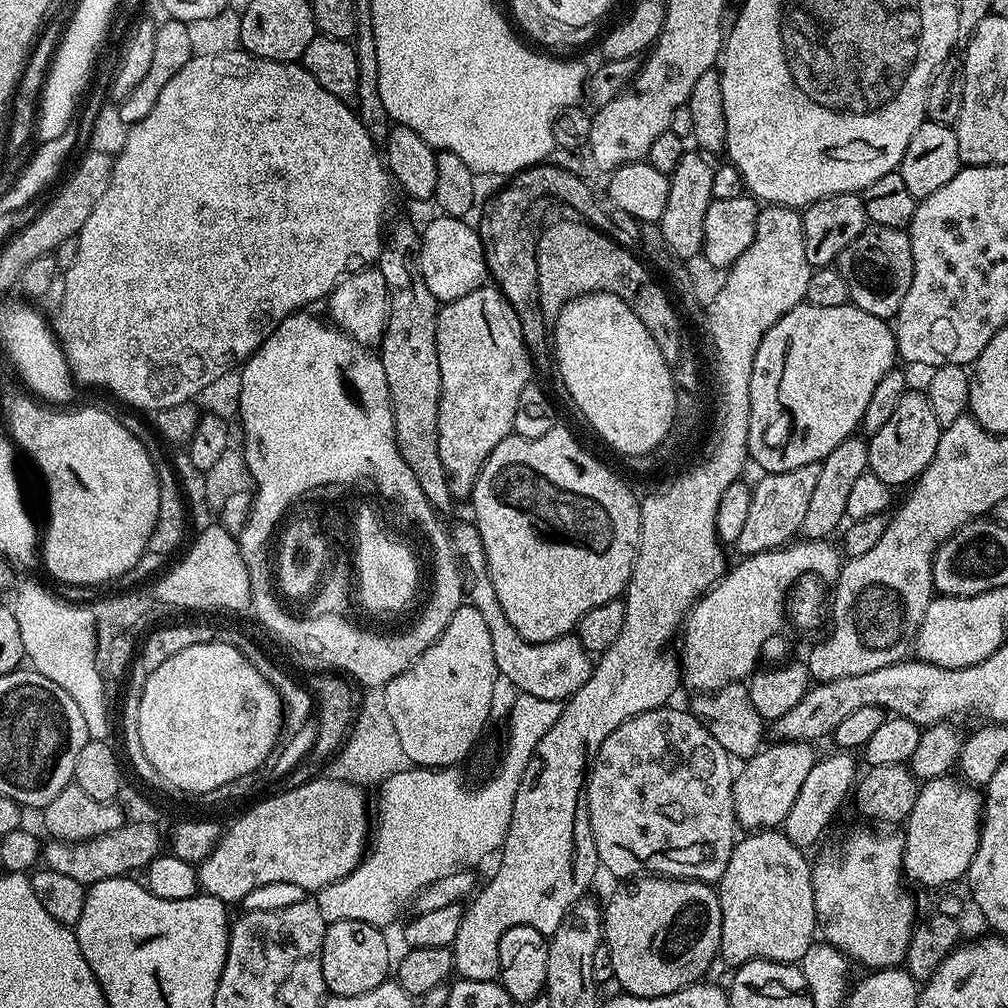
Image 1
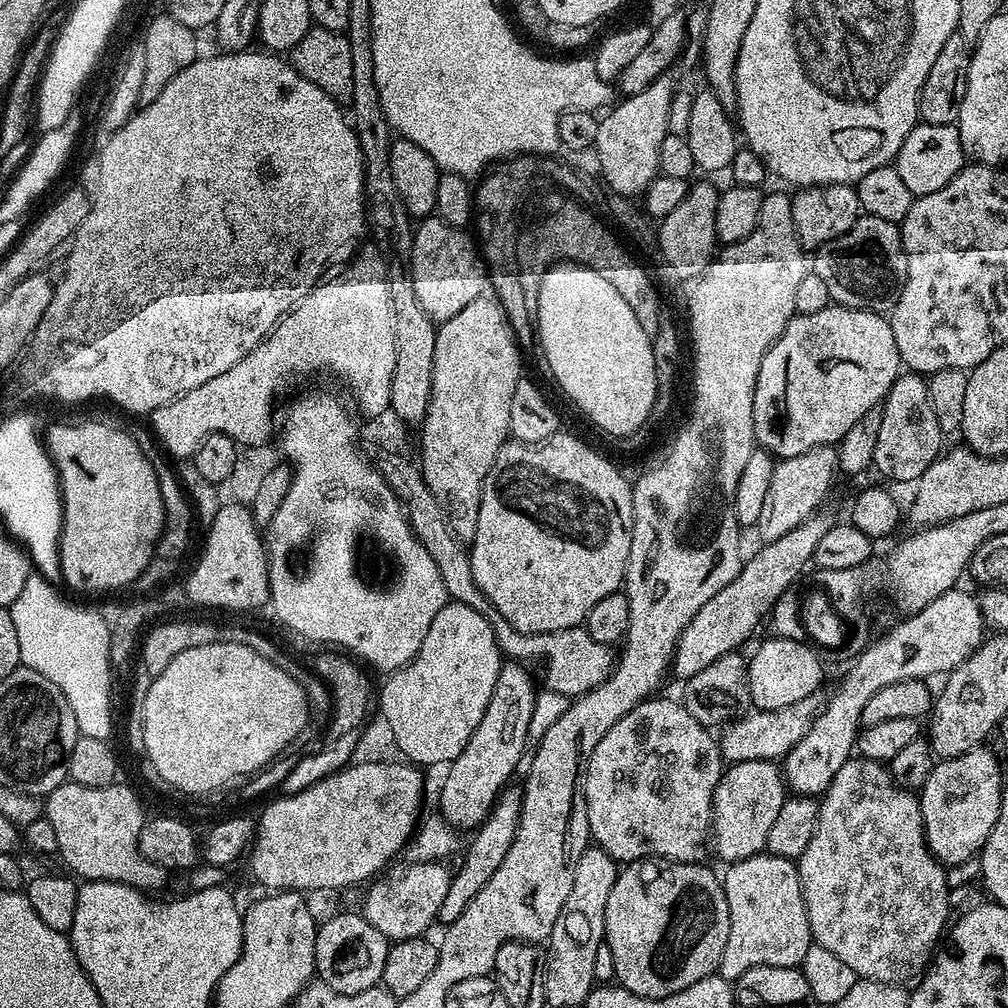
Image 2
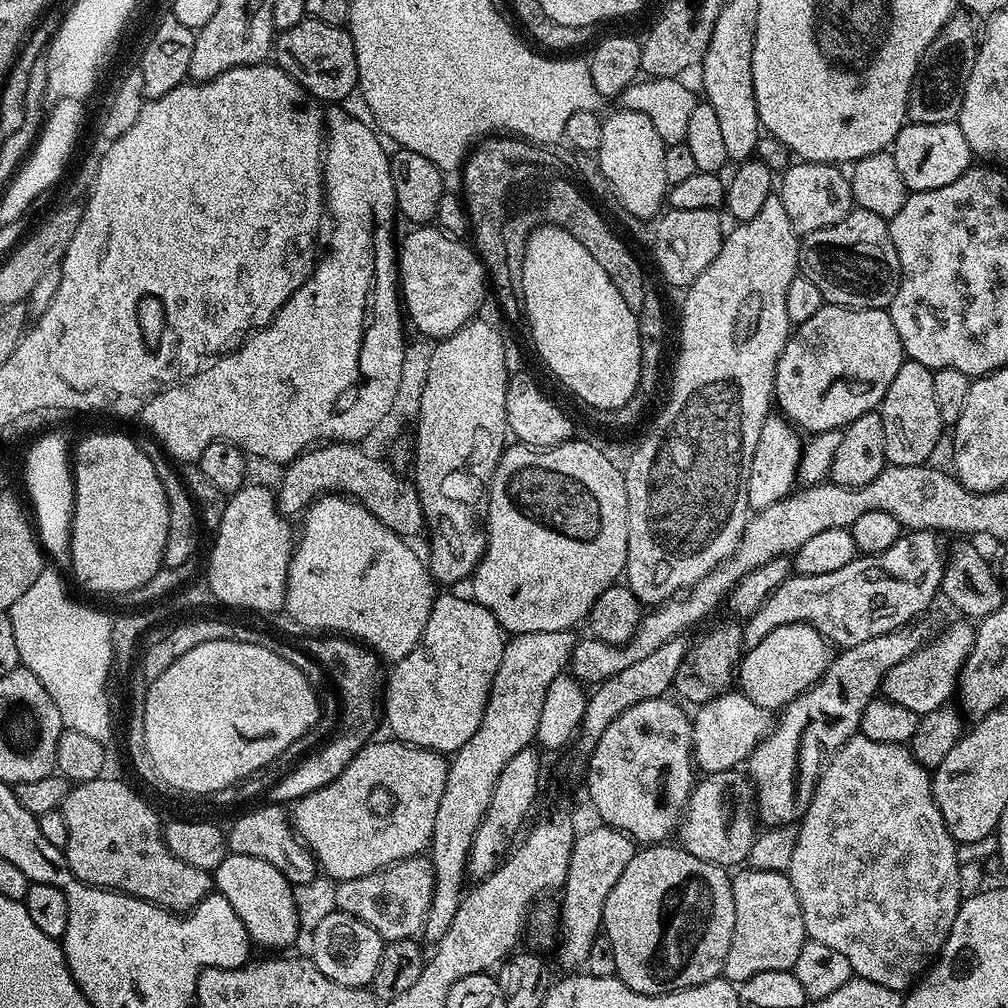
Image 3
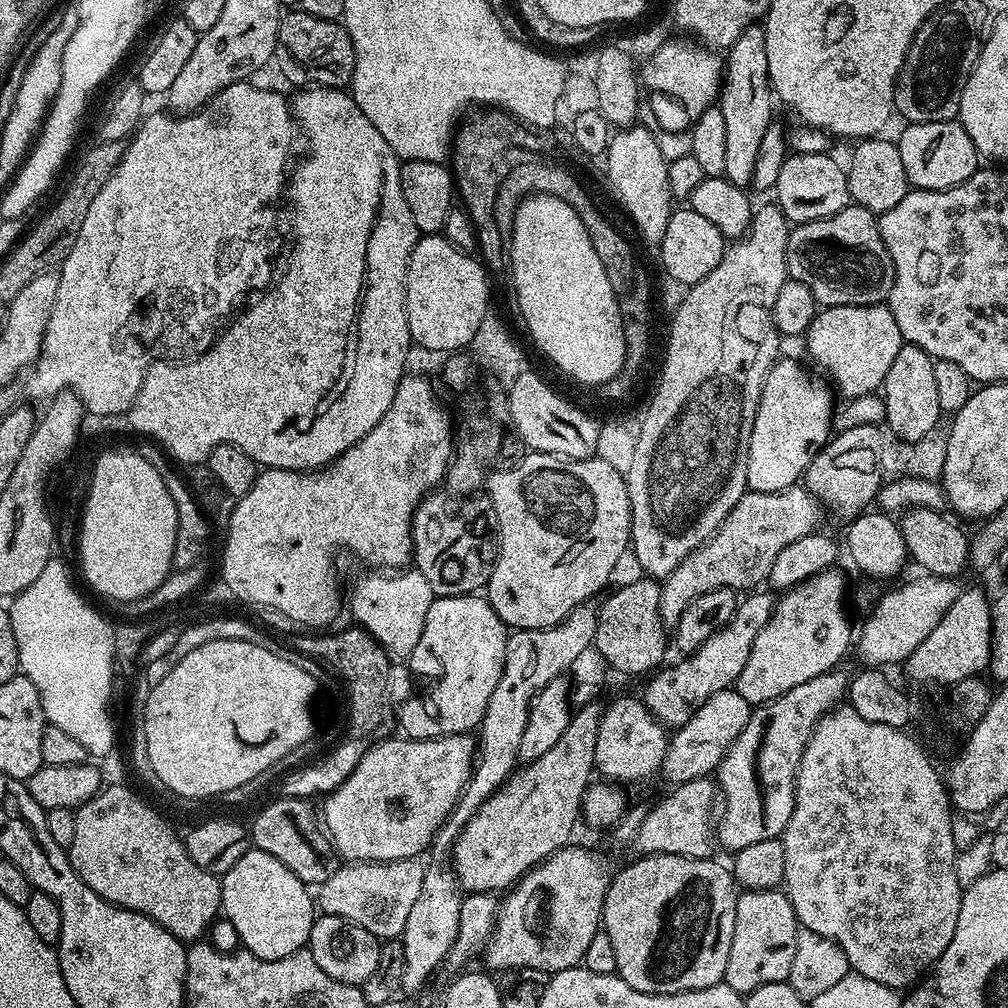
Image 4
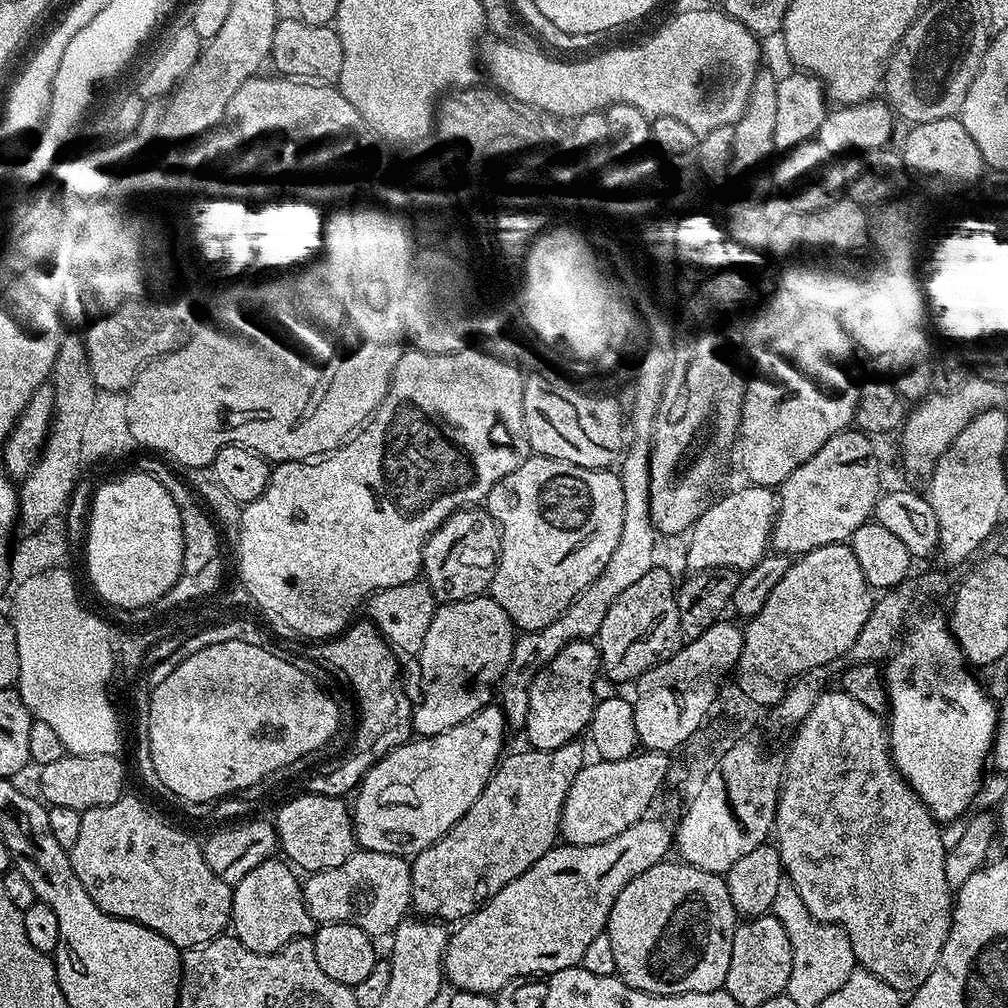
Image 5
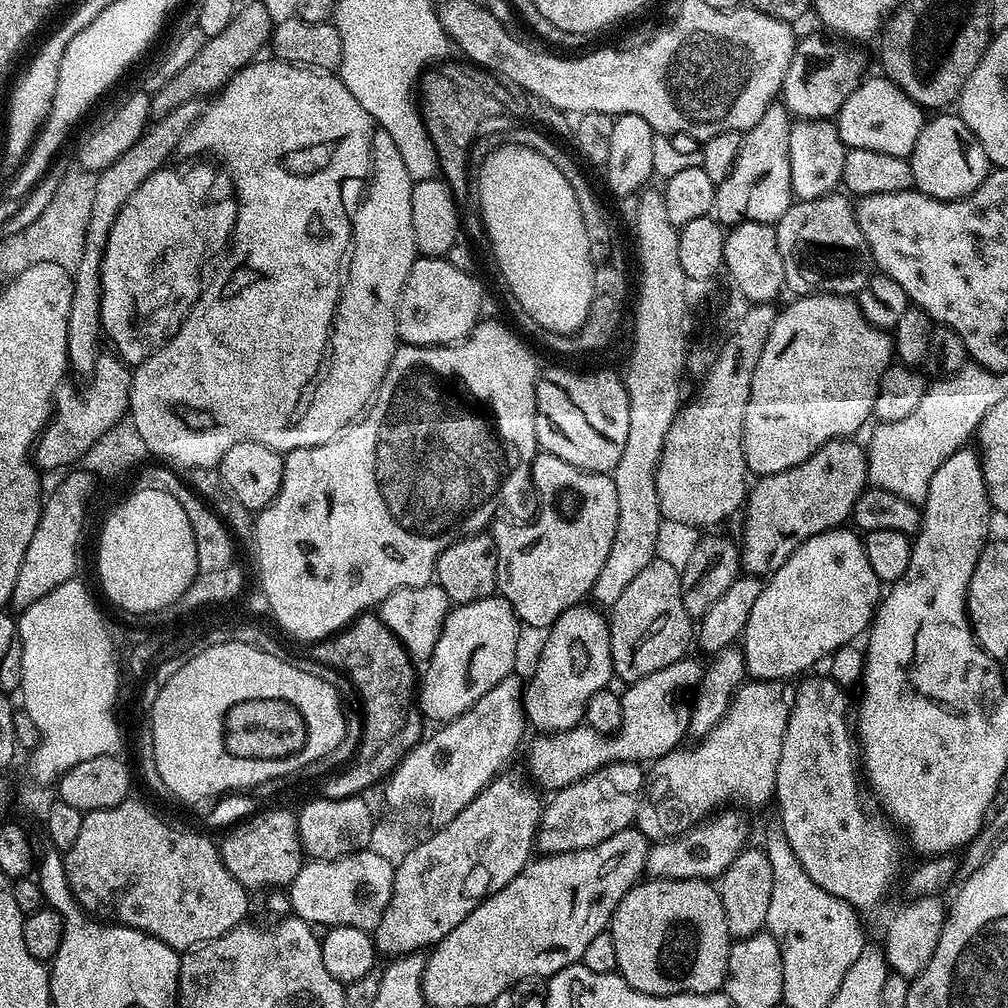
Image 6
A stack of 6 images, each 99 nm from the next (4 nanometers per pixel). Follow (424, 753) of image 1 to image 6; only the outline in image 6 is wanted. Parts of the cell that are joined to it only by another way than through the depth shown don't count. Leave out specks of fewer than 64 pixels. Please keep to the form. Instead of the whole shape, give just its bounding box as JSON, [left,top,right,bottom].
[418,594,522,722]

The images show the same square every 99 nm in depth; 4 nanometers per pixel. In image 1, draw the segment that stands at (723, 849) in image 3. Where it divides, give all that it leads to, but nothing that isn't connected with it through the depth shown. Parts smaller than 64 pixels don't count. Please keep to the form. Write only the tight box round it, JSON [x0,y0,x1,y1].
[732,740,818,830]

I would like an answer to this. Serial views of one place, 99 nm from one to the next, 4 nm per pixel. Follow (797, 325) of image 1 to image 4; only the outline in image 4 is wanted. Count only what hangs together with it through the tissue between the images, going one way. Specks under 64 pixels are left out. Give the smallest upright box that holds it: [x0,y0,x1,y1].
[806,303,902,398]

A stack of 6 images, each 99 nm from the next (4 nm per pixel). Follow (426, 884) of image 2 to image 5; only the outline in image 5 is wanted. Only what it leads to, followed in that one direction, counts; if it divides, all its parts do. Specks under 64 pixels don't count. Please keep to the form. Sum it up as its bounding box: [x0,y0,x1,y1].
[302,850,412,938]

